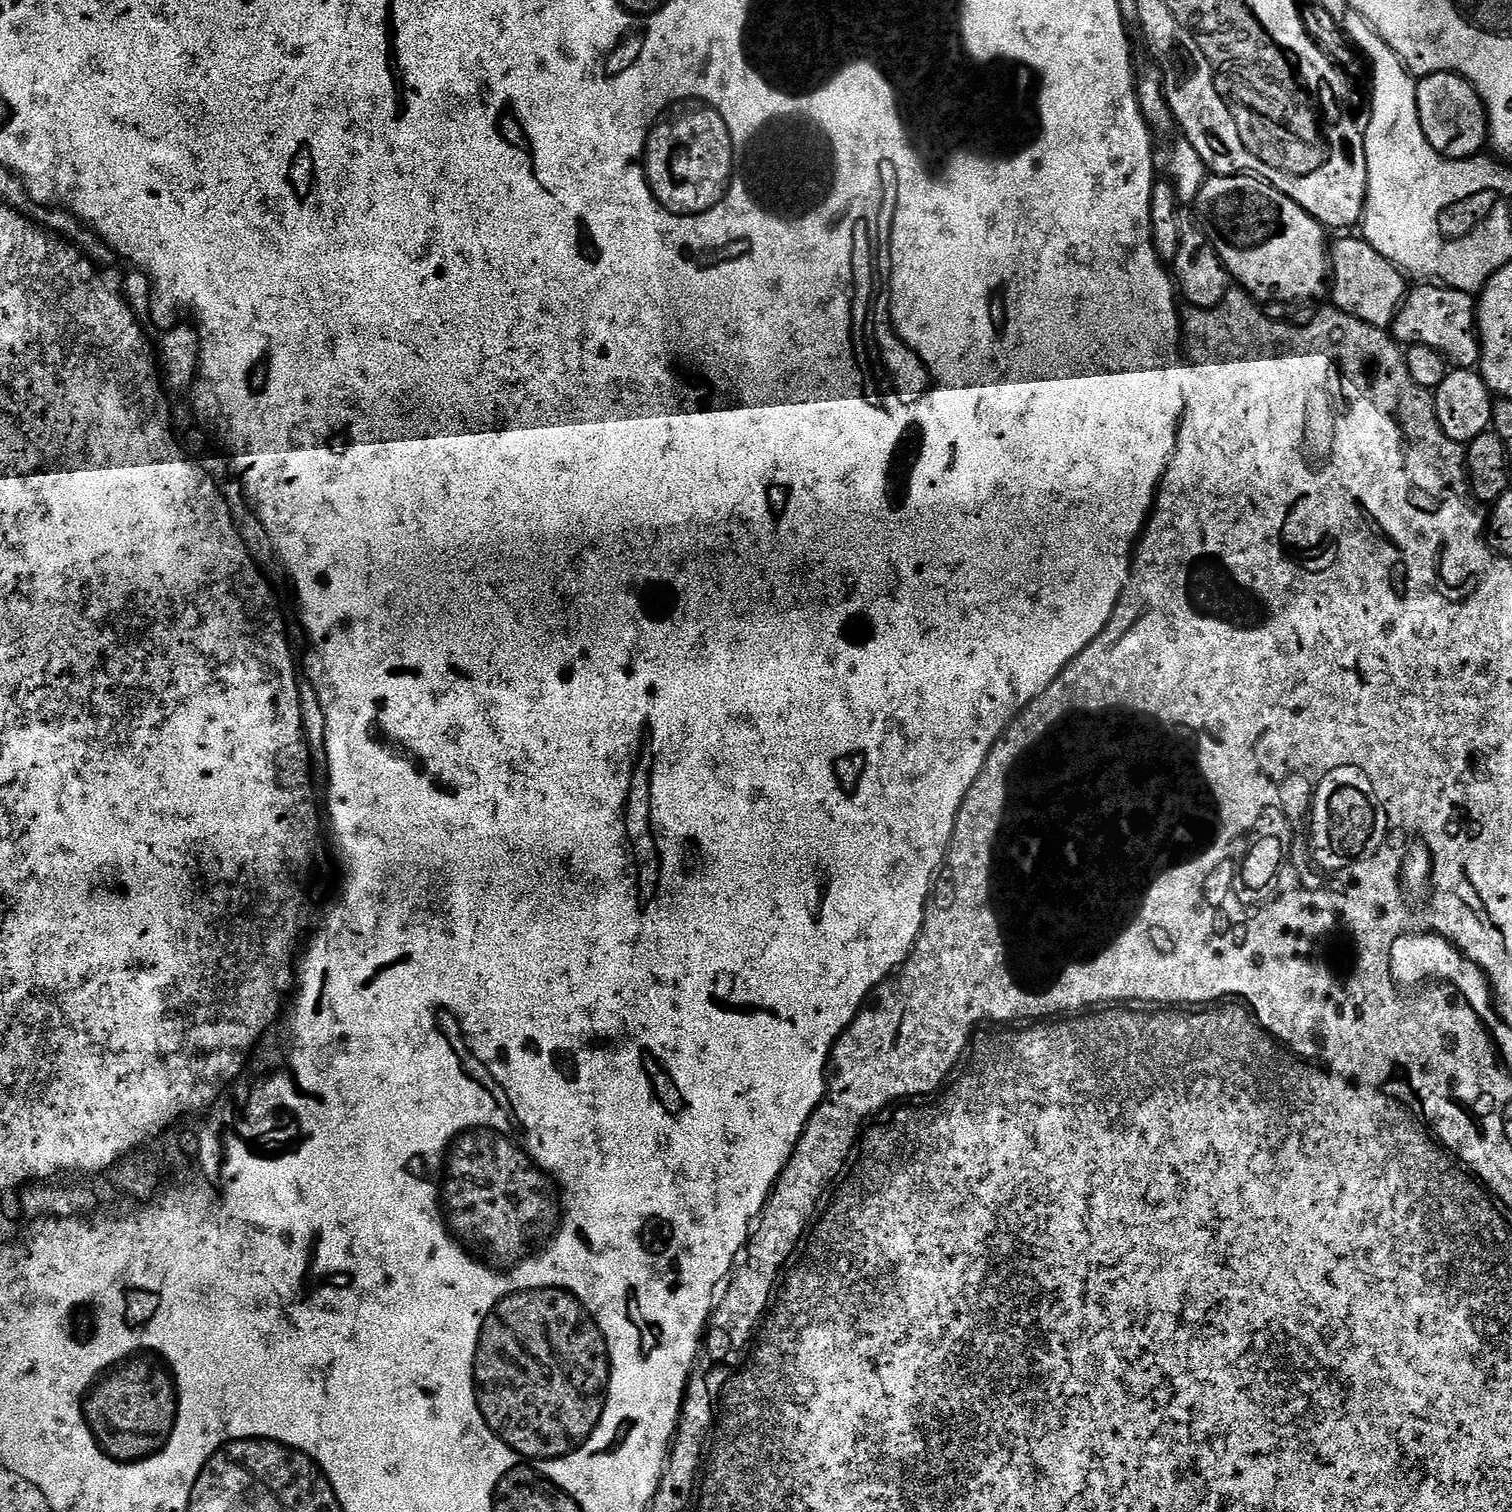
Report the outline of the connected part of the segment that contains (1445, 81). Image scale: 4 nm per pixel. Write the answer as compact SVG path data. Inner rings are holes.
M1436 72L1433 76L1425 76L1416 85L1416 101L1418 118L1422 122L1422 134L1426 134L1426 142L1430 142L1430 146L1434 146L1438 154L1448 160L1467 160L1468 157L1481 155L1485 151L1490 140L1488 114L1484 111L1480 95L1466 78L1457 76L1455 72Z

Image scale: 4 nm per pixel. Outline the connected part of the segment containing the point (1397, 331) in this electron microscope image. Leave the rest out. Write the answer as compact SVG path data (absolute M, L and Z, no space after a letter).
M1420 282L1405 295L1396 312L1391 335L1401 345L1431 346L1445 356L1453 369L1475 369L1480 363L1480 338L1476 327L1477 301L1467 292L1445 288L1436 282Z

